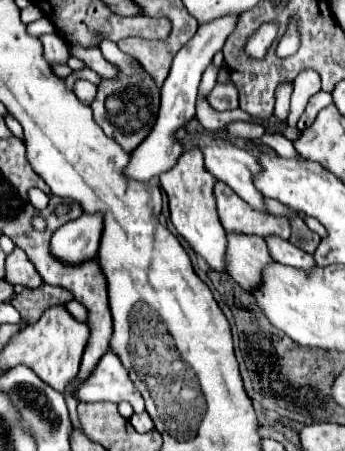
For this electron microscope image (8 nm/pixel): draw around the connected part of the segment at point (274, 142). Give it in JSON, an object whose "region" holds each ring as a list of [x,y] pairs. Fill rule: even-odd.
{"region":[[[266,133],[264,137],[250,141],[256,146],[268,145],[270,149],[274,149],[282,157],[296,157],[298,155],[296,149],[294,149],[294,145],[292,145],[292,141],[286,139],[284,135],[278,135],[278,133]]]}

